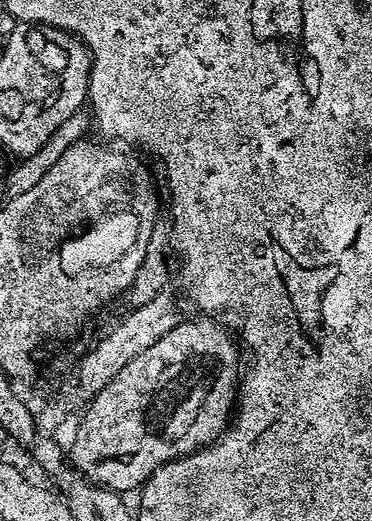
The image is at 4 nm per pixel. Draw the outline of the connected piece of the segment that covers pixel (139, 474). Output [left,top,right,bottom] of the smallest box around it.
[71,316,239,495]

